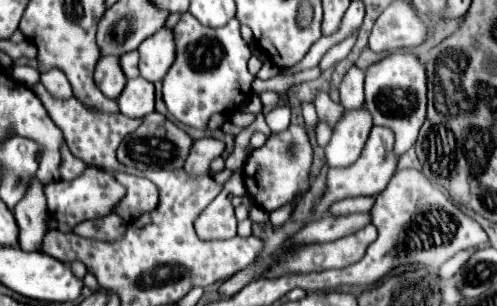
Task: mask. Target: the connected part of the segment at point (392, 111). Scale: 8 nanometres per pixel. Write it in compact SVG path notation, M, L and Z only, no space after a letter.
M410 52L386 56L366 70L366 106L376 126L390 128L396 134L398 154L404 154L416 142L418 130L426 120L426 90L426 68L418 56Z

